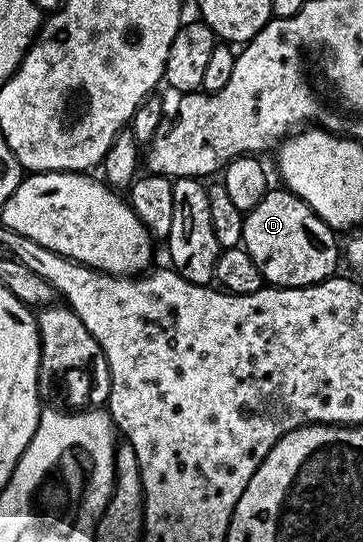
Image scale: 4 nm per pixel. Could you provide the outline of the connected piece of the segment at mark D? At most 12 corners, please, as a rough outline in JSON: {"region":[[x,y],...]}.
{"region":[[270,188],[244,214],[242,246],[271,286],[335,277],[336,231]]}

